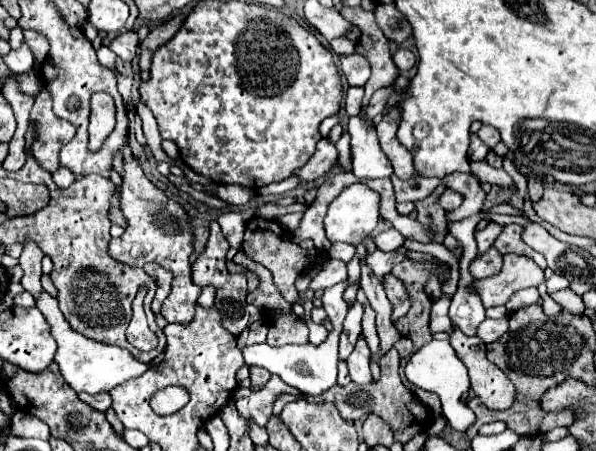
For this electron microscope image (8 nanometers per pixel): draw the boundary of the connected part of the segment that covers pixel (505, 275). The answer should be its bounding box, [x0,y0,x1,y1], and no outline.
[475,254,543,308]

